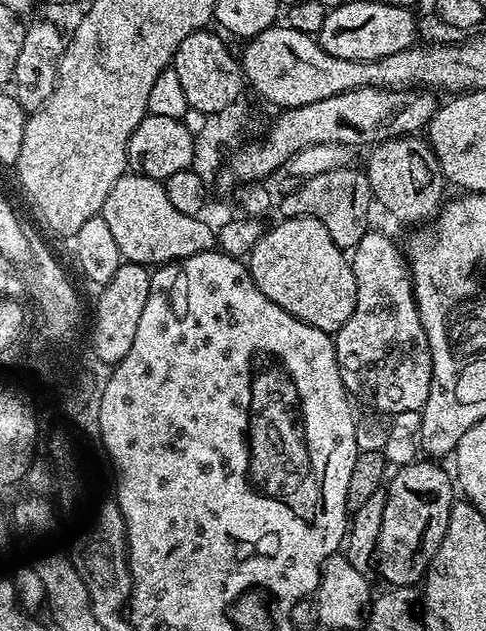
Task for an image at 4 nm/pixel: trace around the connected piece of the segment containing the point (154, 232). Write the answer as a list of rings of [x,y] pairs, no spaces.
[[[125,172],[114,188],[110,188],[102,216],[118,244],[121,259],[136,262],[139,266],[163,266],[165,262],[176,262],[216,246],[216,230],[208,227],[203,217],[178,212],[166,197],[163,181],[148,178],[145,174]]]

